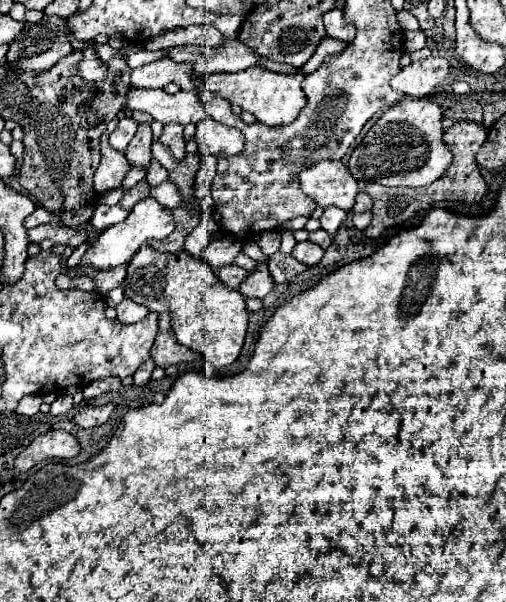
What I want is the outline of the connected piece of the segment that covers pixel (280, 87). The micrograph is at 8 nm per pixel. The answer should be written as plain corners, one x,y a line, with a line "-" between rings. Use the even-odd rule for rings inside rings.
251,66
235,74
227,74
227,72
211,74
207,76
207,88
209,92
229,100
231,104
241,106
245,112
251,112
263,124
285,126
285,124
291,124
297,118
297,114
303,110
303,106
307,104
305,92
301,88
303,78
305,74
301,70
295,74
281,74
281,72
265,70
261,66

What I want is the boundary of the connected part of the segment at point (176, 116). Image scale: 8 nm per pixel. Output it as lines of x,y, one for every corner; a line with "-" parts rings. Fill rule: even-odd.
135,88
127,92
125,108
135,112
149,112
161,124
199,124
207,116
205,106
193,92
167,94
161,88

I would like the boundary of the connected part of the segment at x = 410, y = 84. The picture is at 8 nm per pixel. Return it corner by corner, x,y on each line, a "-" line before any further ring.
429,56
425,60
411,62
399,74
395,74
391,78
391,88
397,92
403,92
407,96
423,98
423,96
431,94
433,88
439,86
447,78
449,70
451,70
451,66
445,58

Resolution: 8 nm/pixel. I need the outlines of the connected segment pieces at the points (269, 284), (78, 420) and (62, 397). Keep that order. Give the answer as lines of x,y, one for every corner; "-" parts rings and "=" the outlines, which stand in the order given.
261,268
261,270
255,270
251,272
239,286
239,292
245,296
245,298
259,298
263,300
273,288
273,280
267,272
267,268
=
105,404
105,406
85,406
73,416
73,422
81,428
95,428
99,424
105,424
115,410
115,404
=
59,394
57,400
51,404
51,414
67,414
73,408
73,398
69,394

